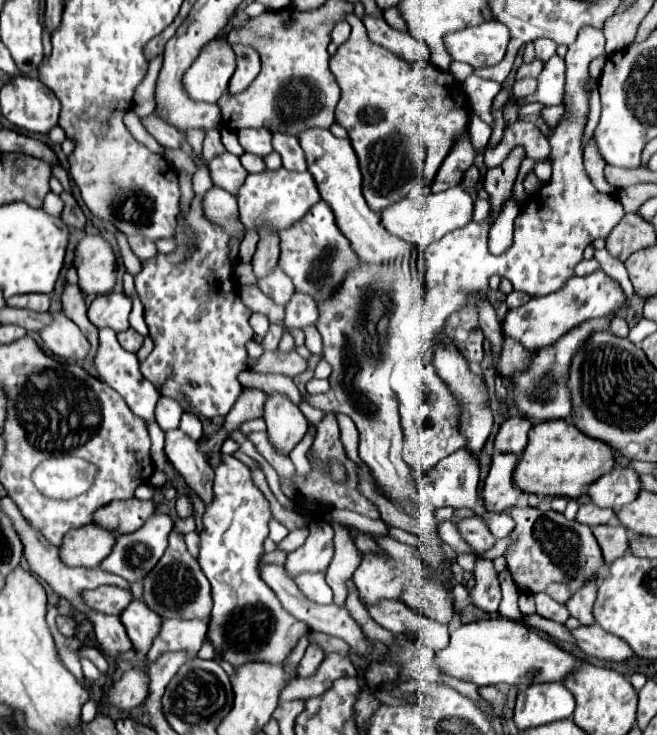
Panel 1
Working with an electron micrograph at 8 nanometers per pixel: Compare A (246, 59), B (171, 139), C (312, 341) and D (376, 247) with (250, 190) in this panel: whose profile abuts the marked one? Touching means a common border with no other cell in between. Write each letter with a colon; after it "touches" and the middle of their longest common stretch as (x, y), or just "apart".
A: apart
B: apart
C: apart
D: touches (315, 184)

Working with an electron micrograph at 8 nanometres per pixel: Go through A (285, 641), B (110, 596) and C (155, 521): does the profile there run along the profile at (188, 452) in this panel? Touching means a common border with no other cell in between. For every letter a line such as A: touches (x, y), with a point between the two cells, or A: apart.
A: touches (212, 488)
B: apart
C: apart

